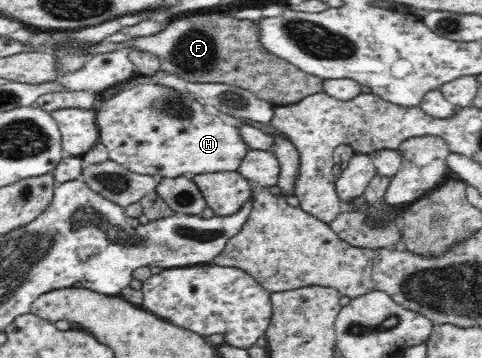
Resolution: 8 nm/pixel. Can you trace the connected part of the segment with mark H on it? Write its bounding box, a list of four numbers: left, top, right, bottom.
[95,81,251,178]

